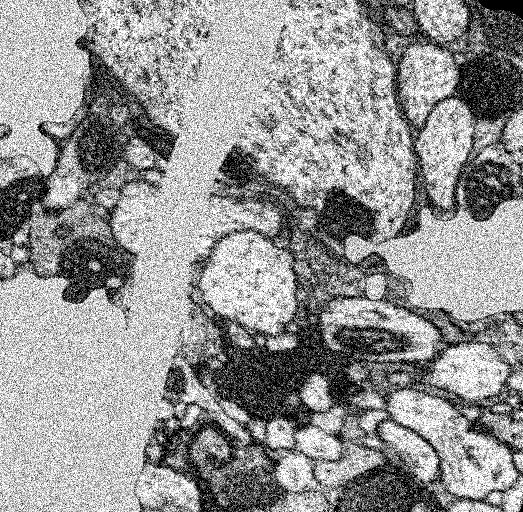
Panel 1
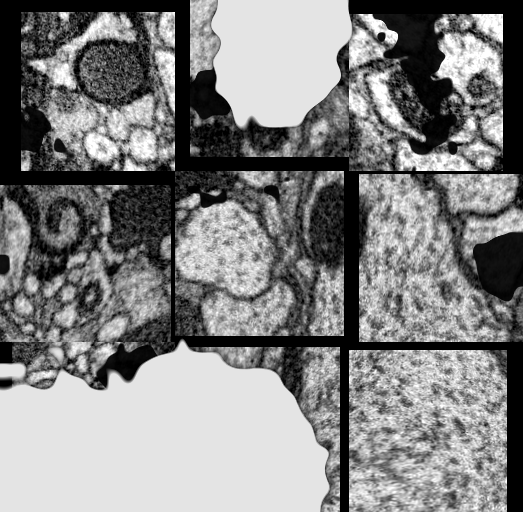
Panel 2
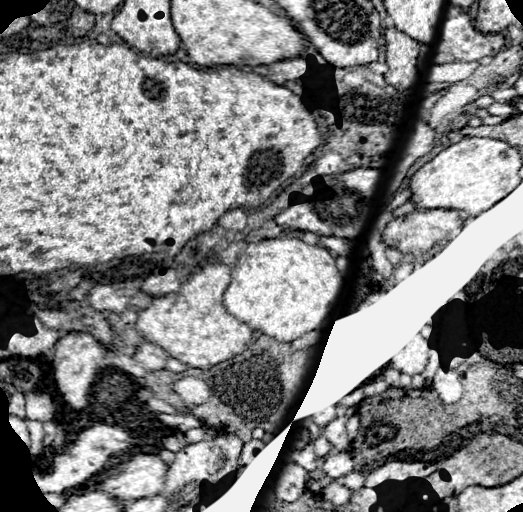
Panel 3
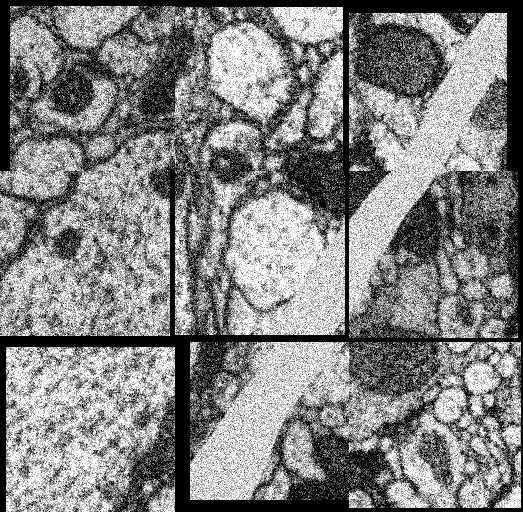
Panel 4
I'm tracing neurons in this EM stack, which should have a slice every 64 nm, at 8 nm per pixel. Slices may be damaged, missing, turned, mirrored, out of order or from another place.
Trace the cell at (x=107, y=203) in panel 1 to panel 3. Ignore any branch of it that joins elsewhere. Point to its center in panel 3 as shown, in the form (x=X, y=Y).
(x=151, y=358)

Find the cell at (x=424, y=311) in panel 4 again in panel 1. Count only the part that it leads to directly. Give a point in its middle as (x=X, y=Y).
(x=82, y=276)

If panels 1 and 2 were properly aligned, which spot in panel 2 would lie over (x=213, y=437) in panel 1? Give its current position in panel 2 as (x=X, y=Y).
(x=74, y=228)

